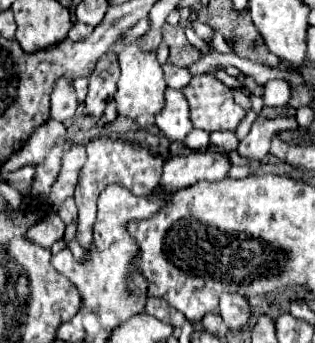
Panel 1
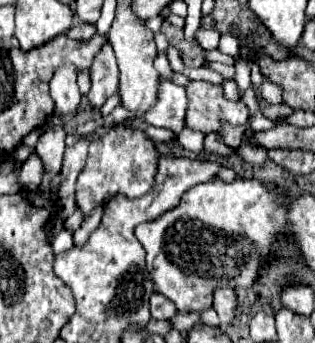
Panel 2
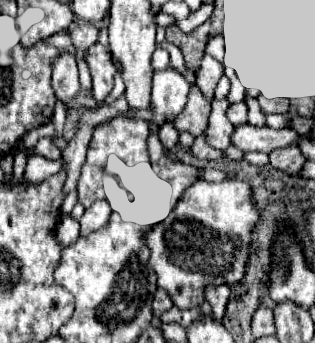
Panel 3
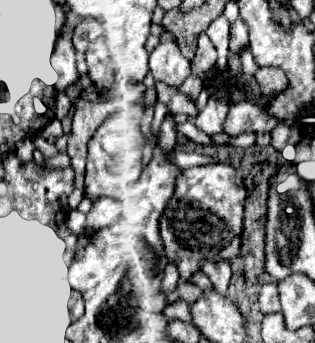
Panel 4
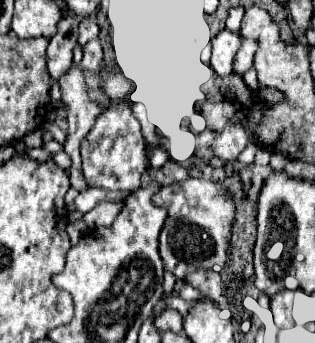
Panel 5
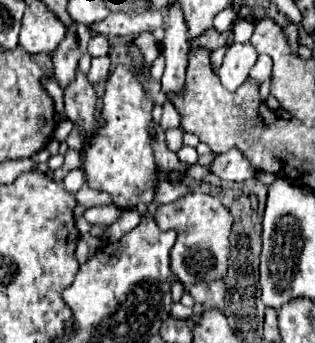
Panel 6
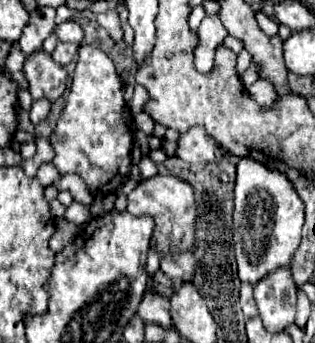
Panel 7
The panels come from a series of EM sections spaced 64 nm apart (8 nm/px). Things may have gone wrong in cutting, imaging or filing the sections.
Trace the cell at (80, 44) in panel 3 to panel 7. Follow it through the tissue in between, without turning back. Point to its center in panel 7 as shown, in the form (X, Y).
(69, 32)

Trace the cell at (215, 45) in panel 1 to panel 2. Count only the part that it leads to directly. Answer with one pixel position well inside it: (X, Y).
(230, 45)

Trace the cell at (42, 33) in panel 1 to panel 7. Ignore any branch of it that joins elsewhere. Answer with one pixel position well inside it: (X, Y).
(6, 19)

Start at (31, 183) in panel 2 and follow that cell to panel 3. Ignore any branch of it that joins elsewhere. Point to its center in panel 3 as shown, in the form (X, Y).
(38, 168)

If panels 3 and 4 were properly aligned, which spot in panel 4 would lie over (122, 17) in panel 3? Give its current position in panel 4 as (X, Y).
(117, 3)

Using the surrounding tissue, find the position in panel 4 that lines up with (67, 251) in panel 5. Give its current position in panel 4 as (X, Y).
(73, 250)

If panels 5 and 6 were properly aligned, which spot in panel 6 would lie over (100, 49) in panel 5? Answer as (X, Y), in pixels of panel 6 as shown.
(110, 67)

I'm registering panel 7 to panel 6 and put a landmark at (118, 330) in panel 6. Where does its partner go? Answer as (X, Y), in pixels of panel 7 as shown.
(96, 315)

